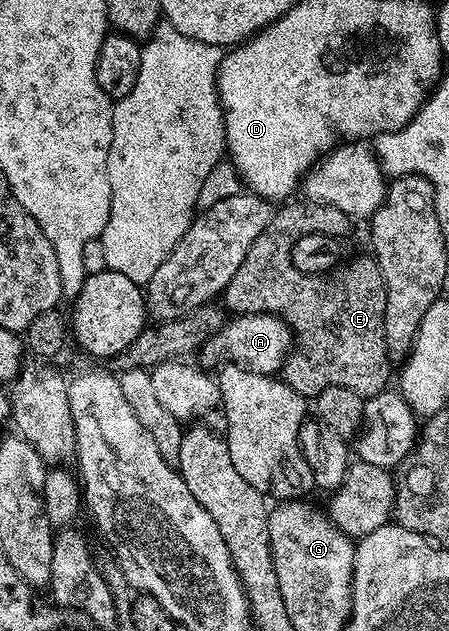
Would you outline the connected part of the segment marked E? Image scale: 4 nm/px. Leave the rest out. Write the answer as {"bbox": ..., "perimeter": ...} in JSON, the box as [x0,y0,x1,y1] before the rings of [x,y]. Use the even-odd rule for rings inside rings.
{"bbox":[224,223,392,397],"perimeter":[[[271,223],[266,226],[264,233],[260,233],[260,237],[256,237],[256,241],[252,245],[252,249],[248,249],[248,257],[244,257],[244,265],[240,265],[240,269],[236,269],[236,277],[232,277],[232,281],[227,285],[224,292],[224,307],[227,312],[234,315],[276,315],[279,319],[286,320],[290,326],[291,332],[296,336],[296,342],[291,346],[290,353],[286,357],[286,362],[282,364],[280,378],[283,383],[287,383],[292,390],[300,393],[304,397],[317,397],[321,391],[329,387],[343,387],[344,389],[352,389],[363,397],[378,395],[380,392],[387,390],[389,381],[392,379],[392,371],[390,375],[390,366],[392,360],[386,351],[386,338],[384,337],[384,313],[386,312],[386,282],[382,276],[382,271],[378,268],[377,259],[369,254],[362,255],[359,259],[354,259],[350,264],[345,264],[346,269],[337,270],[329,277],[320,275],[305,275],[300,273],[300,269],[296,269],[296,265],[292,265],[292,253],[286,255],[286,247],[292,247],[290,243],[286,243],[286,231],[278,231],[276,225]]]}

